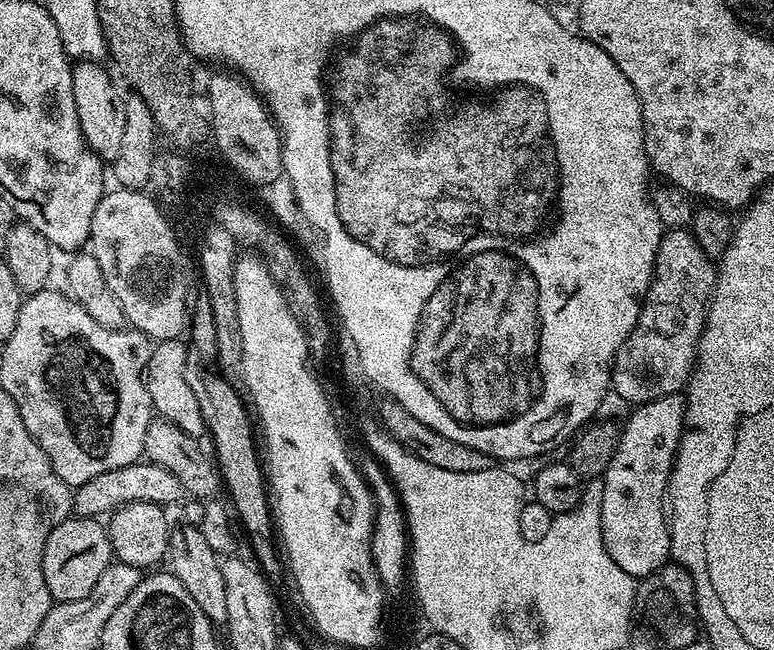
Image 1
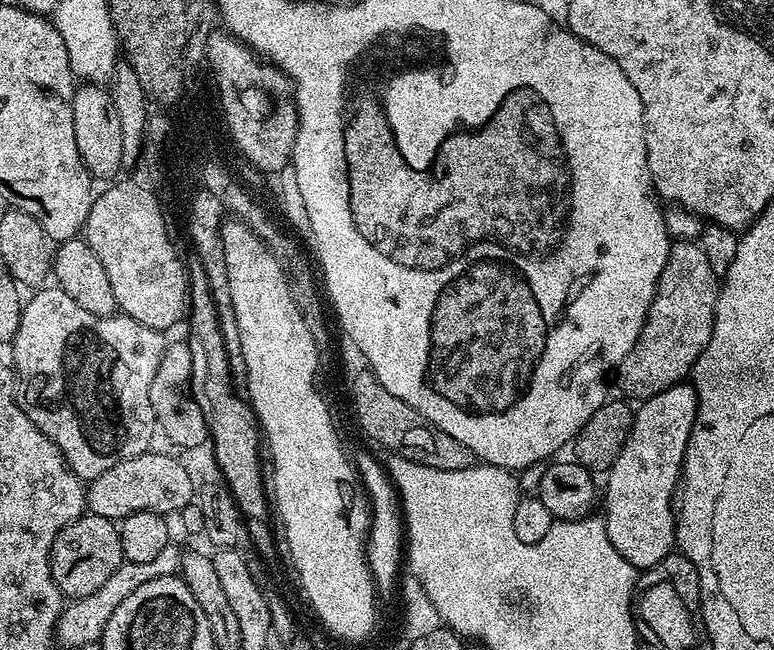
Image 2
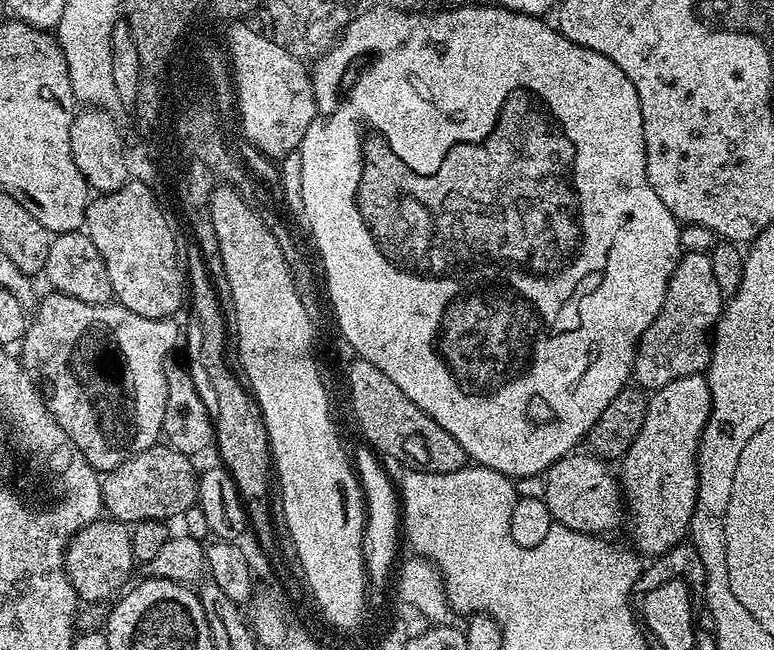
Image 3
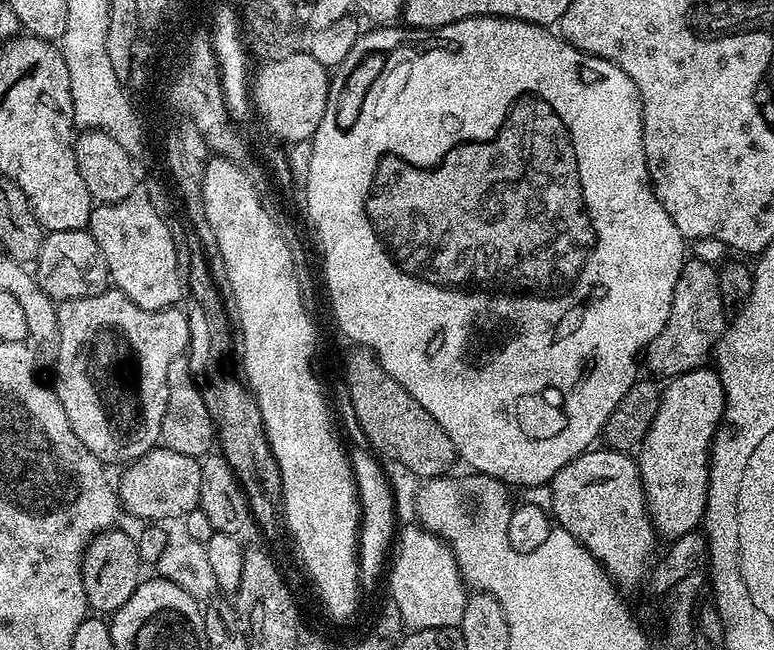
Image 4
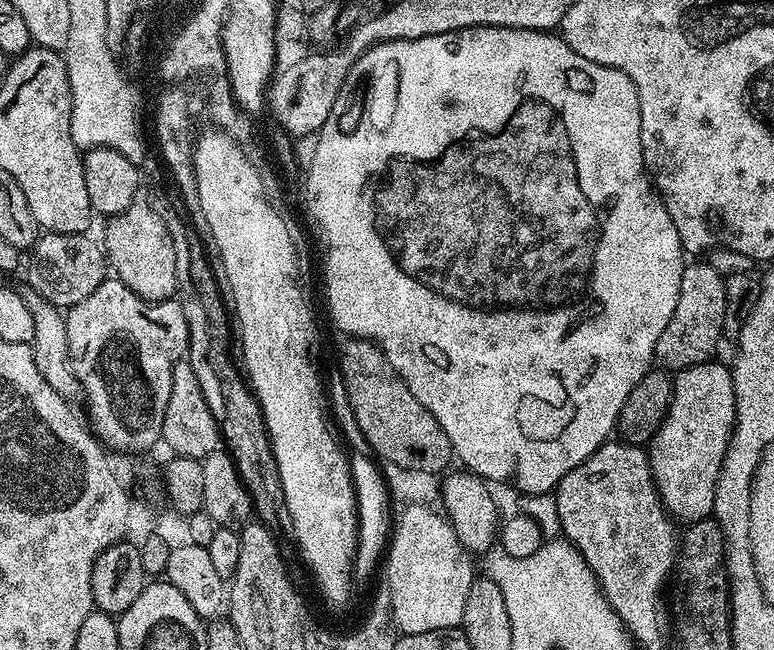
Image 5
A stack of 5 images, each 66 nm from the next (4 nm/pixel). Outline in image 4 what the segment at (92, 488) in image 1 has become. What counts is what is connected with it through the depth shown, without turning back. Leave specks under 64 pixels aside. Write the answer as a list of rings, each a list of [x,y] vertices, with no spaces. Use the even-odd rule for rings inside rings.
[[[157,446],[146,455],[132,461],[120,480],[117,479],[117,500],[121,509],[144,522],[180,520],[199,507],[201,500],[202,472],[200,460],[195,456],[180,454],[163,446]]]

